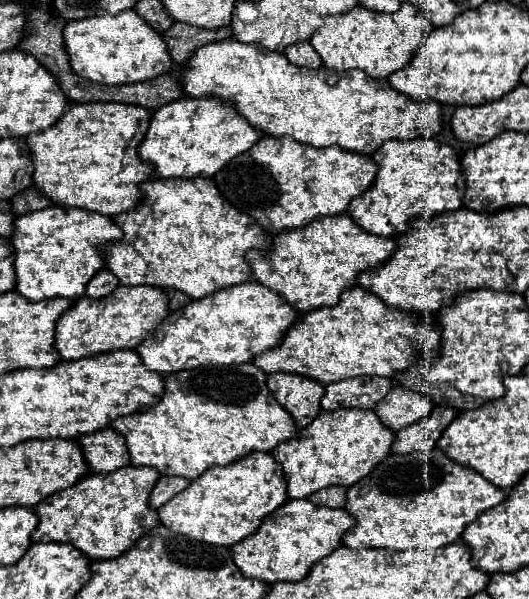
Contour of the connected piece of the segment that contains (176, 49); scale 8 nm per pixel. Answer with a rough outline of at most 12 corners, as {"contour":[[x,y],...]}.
{"contour":[[175,22],[163,40],[175,64],[211,42],[233,38],[231,28],[207,30]]}

